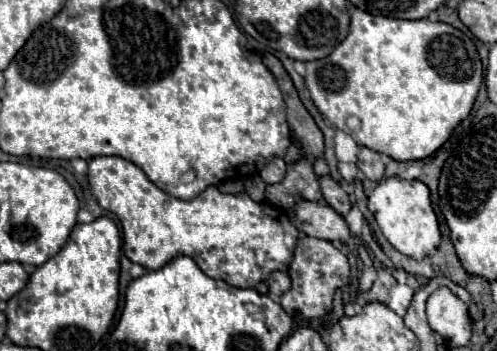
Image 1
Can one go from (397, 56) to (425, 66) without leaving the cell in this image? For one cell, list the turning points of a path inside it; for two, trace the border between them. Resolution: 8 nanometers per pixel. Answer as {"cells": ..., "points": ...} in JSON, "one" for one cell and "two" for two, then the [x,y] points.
{"cells":"one","points":[[411,60]]}

